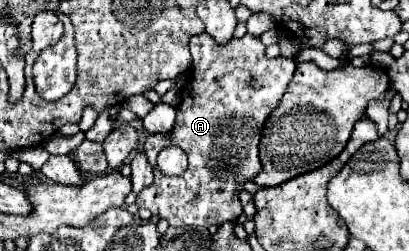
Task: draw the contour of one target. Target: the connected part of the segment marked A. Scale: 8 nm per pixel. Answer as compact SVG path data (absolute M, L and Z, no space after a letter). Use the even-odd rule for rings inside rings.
M198 34L190 38L190 52L192 52L192 74L186 94L182 94L182 102L176 108L176 126L168 134L150 134L144 142L144 154L154 168L154 184L144 188L138 194L136 204L140 208L148 208L152 214L166 218L170 226L220 226L224 222L236 222L242 214L242 206L238 194L242 192L242 184L252 180L260 172L260 158L258 158L258 142L260 142L260 128L264 120L270 116L272 108L280 102L284 94L296 62L292 58L266 58L264 44L260 38L252 34L244 34L242 38L232 38L226 46L216 44L208 34ZM166 146L178 146L188 154L188 170L182 176L164 176L156 166L156 156Z

